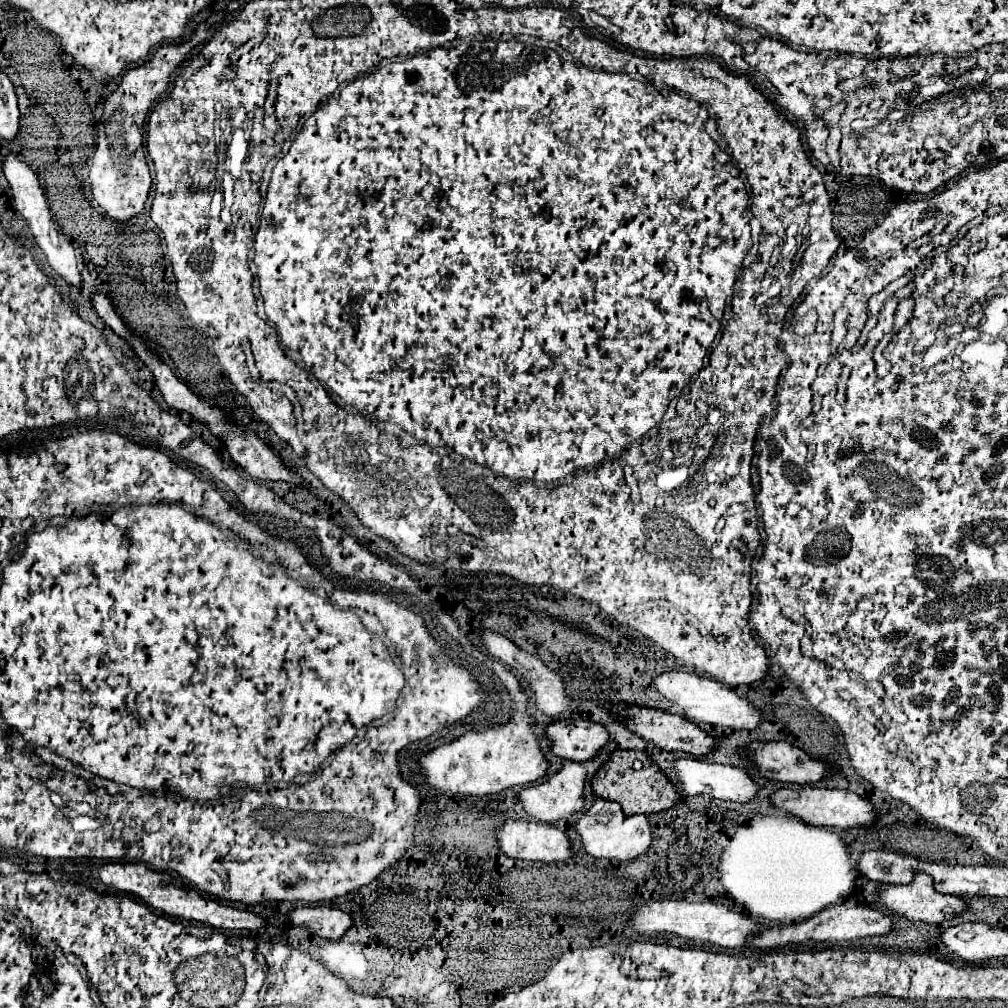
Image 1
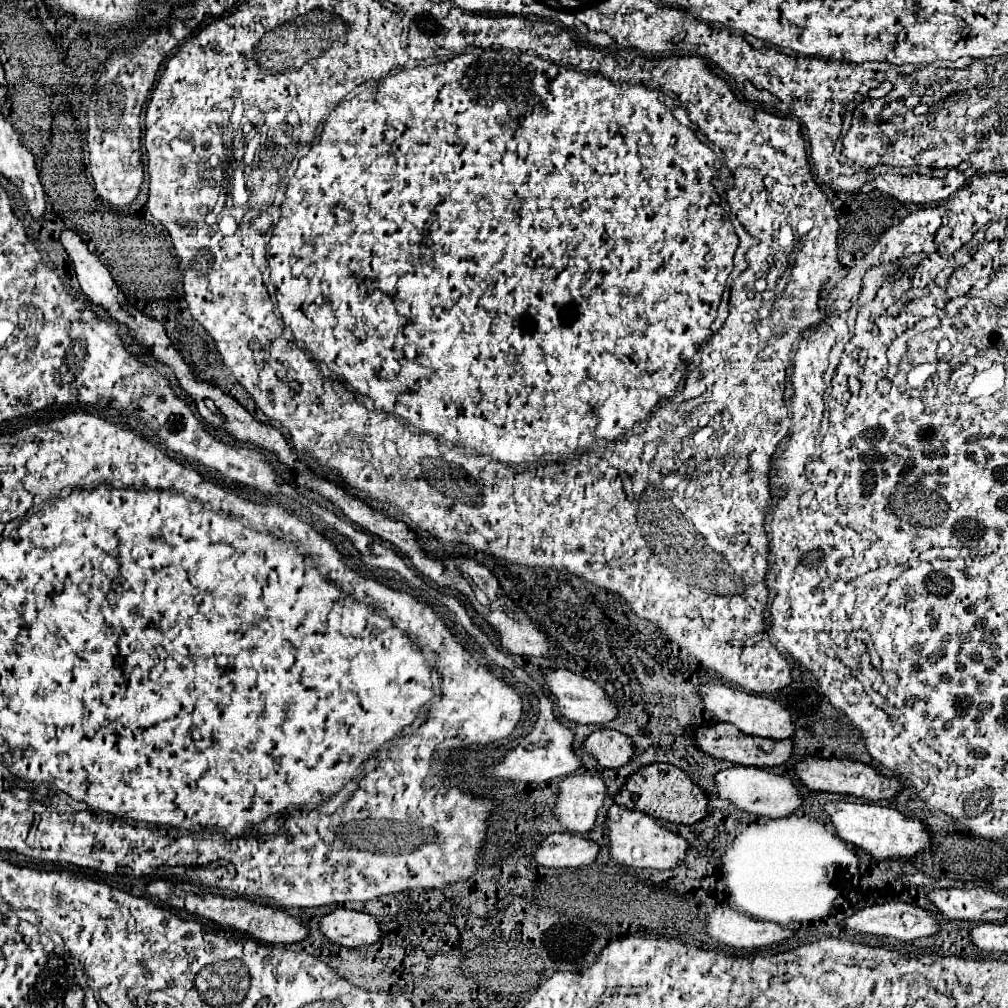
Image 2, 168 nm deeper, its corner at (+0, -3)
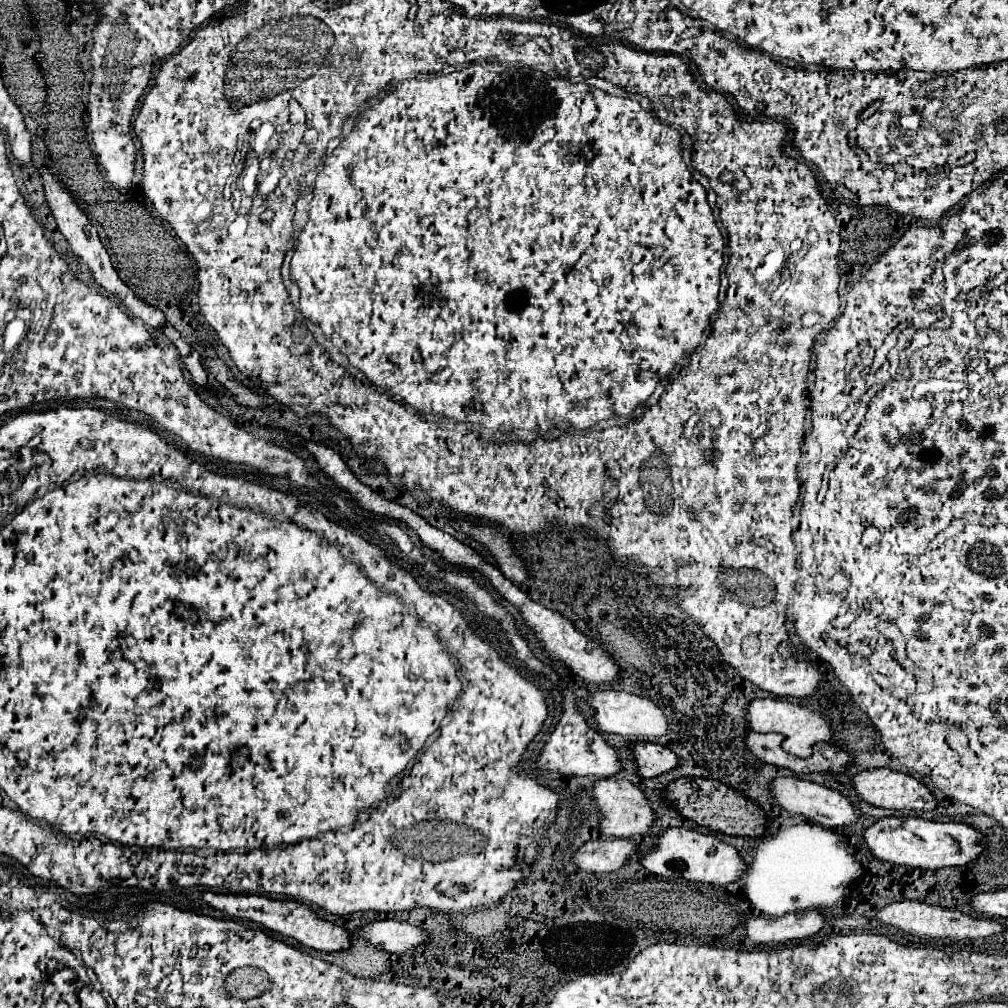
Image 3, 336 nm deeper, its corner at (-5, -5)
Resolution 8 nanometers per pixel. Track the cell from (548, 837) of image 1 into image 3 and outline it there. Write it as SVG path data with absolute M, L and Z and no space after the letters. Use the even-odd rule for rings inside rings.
M596 839L586 841L574 855L572 861L580 871L588 873L610 873L622 867L622 863L636 851L634 841L626 839Z

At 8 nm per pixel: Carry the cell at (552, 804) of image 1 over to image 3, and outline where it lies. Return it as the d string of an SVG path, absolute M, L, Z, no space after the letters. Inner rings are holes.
M598 779L594 783L594 803L596 811L600 813L598 829L602 837L628 837L628 835L646 835L650 823L656 815L650 811L644 793L630 781L616 781L616 779Z

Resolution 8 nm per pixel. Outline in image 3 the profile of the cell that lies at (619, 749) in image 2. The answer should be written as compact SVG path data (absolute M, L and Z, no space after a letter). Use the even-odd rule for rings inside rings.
M640 741L640 743L630 743L628 749L636 757L636 773L644 779L666 773L678 765L678 757L670 749L658 743Z

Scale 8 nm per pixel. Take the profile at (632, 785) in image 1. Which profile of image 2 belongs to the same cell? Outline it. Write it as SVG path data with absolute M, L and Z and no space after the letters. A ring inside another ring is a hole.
M653 763L647 767L641 767L639 773L631 775L625 783L625 787L615 795L615 803L645 811L657 819L665 819L675 825L693 825L697 821L703 821L709 815L709 797L701 787L697 787L691 777L687 777L685 771L667 765L667 763Z

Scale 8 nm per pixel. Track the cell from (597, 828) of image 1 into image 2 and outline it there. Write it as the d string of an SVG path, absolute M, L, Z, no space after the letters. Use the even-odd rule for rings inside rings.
M613 805L609 809L605 837L611 843L611 857L615 861L629 865L629 867L641 867L641 869L659 869L659 871L675 869L685 863L687 851L691 849L689 843L681 835L661 827L655 817L643 811L621 807L621 805Z

